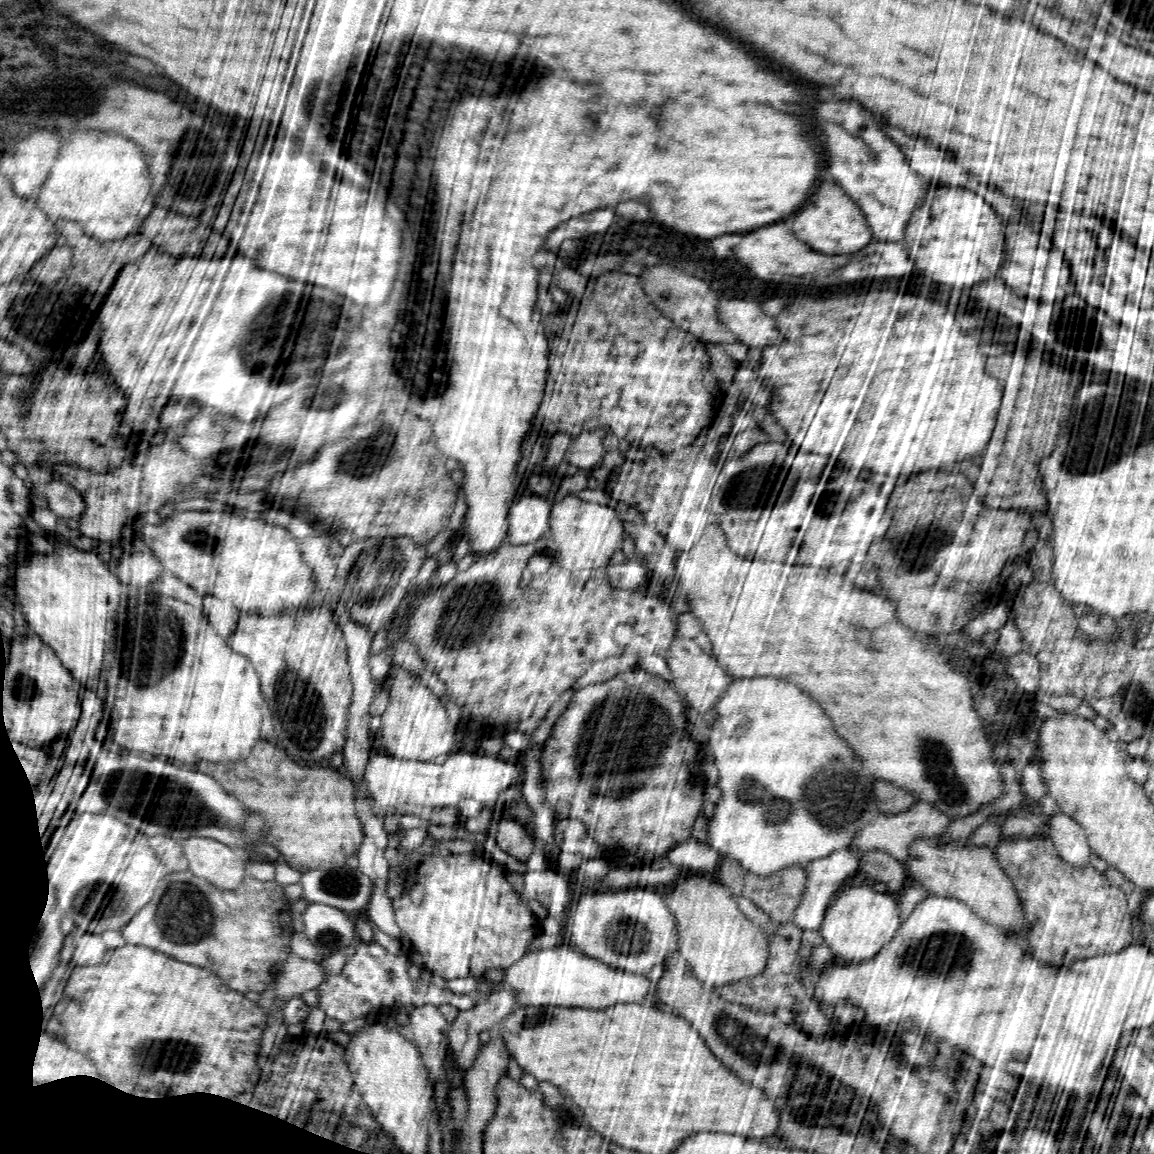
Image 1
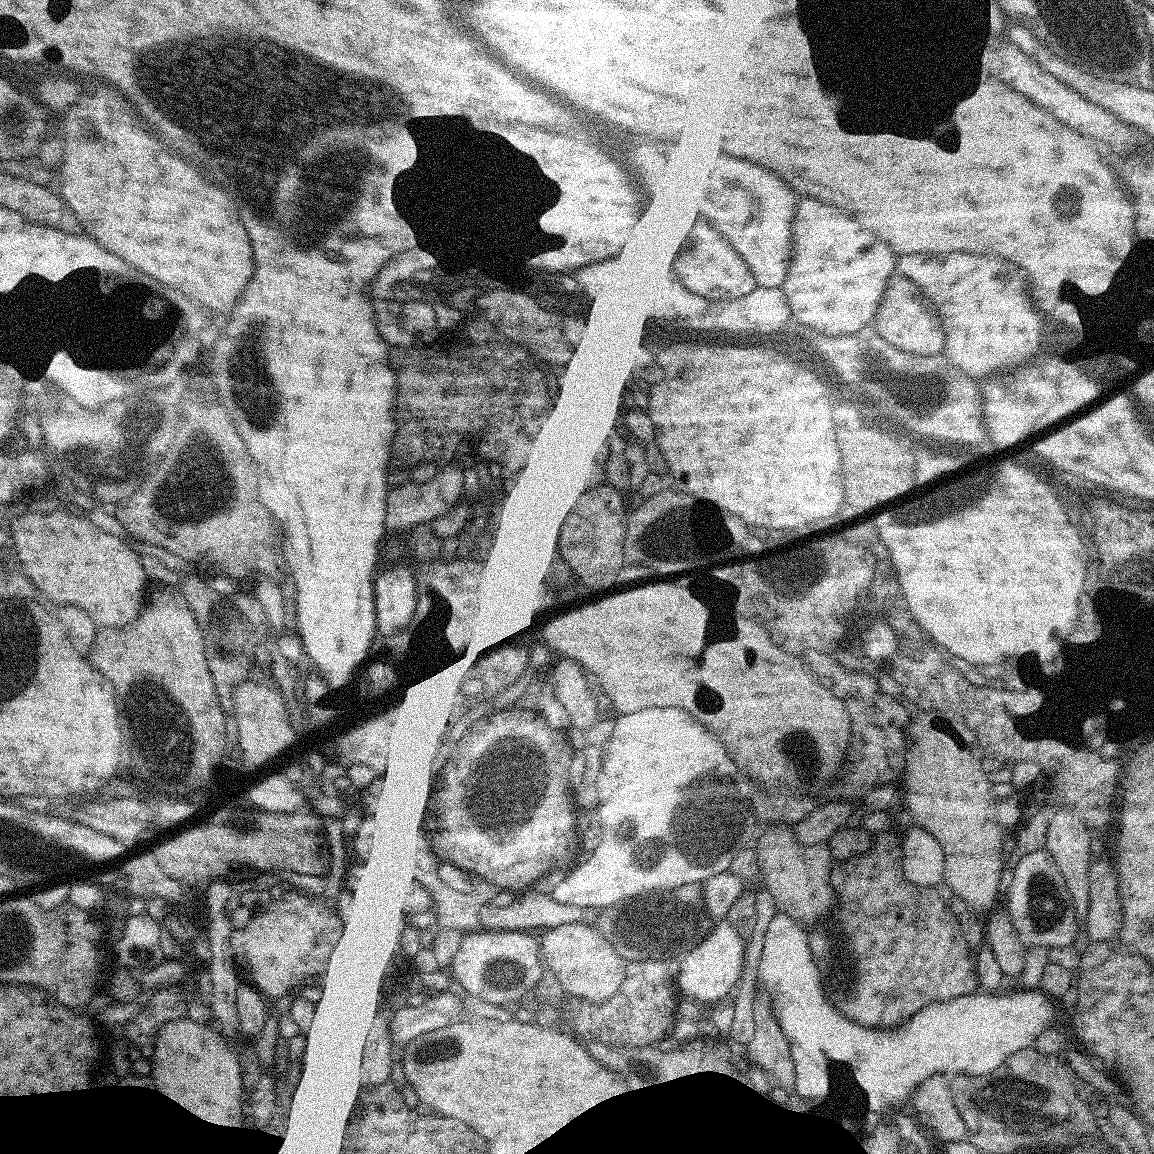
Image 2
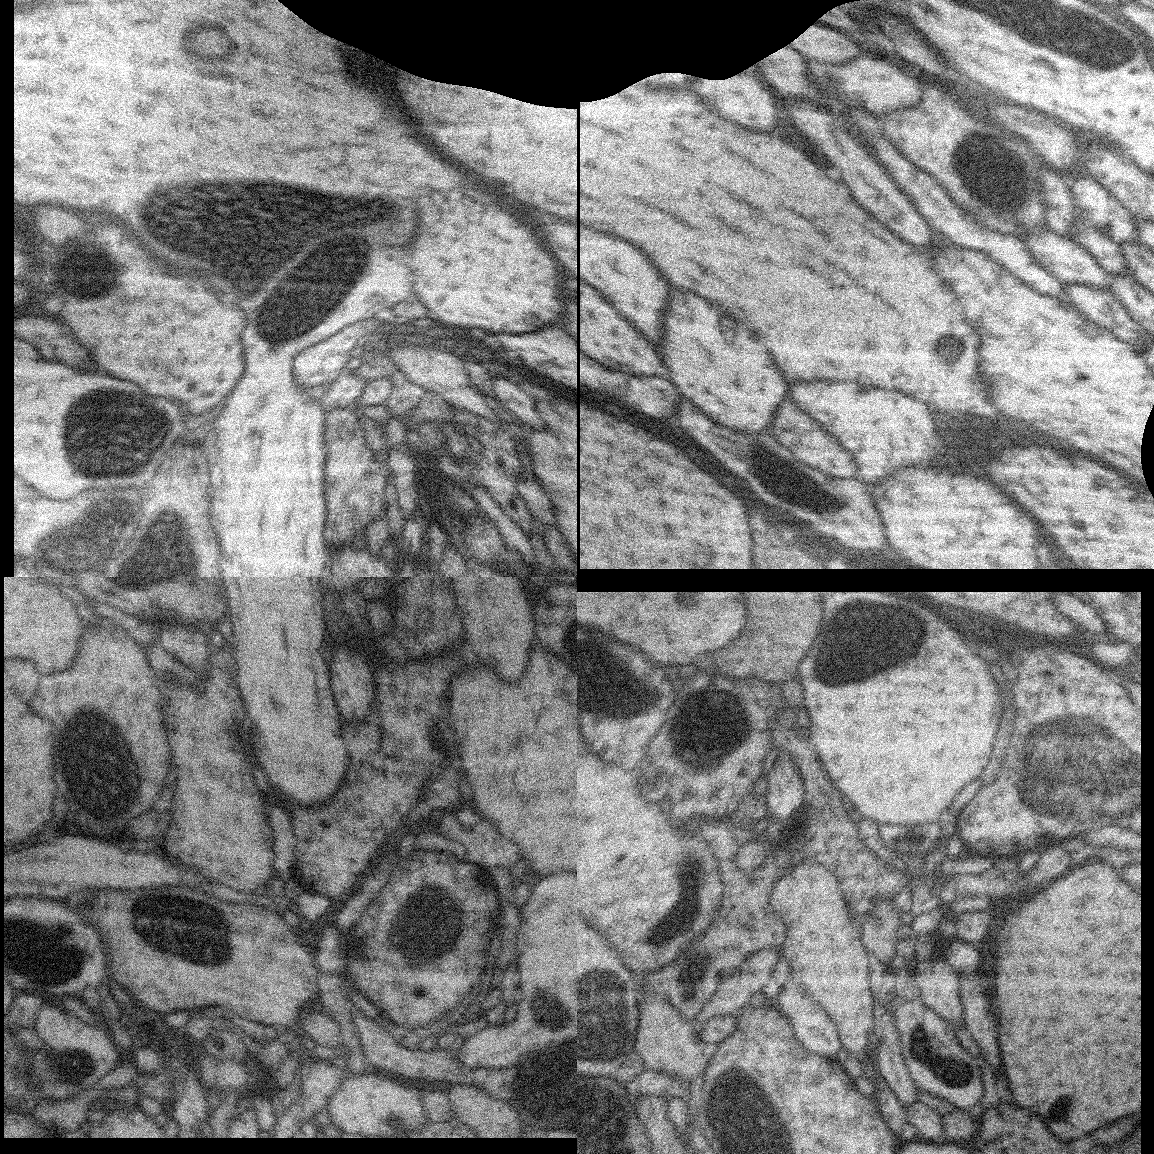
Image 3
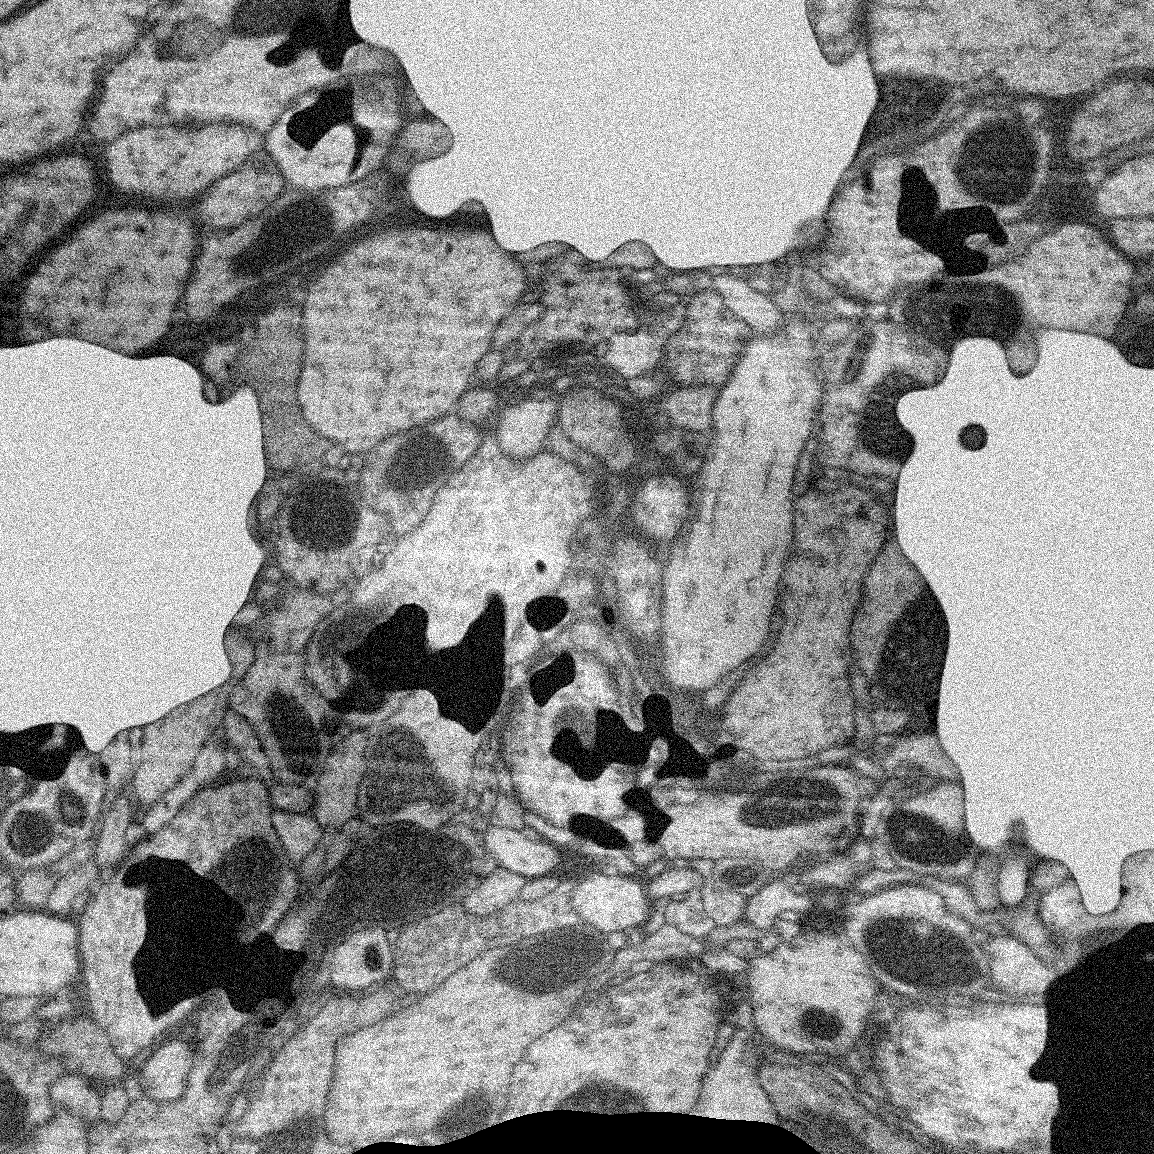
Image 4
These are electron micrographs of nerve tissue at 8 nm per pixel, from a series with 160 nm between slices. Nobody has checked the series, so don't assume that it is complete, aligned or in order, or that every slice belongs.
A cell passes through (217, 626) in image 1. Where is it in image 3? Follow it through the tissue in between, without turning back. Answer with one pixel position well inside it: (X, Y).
(25, 674)

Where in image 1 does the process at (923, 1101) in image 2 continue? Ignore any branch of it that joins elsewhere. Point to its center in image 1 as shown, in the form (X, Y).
(1148, 1080)

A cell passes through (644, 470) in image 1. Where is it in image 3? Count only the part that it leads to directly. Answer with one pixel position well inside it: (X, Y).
(491, 601)

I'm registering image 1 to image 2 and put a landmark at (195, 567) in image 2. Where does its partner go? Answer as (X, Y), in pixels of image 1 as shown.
(348, 521)

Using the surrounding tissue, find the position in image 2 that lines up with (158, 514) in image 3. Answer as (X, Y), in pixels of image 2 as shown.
(182, 413)

